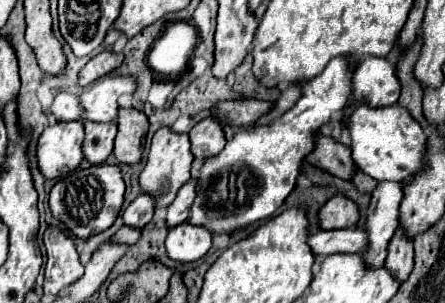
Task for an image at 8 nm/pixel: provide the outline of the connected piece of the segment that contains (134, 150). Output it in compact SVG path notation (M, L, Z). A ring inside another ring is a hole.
M119 108L113 154L123 164L137 164L143 152L143 136L149 128L147 116L135 108Z

